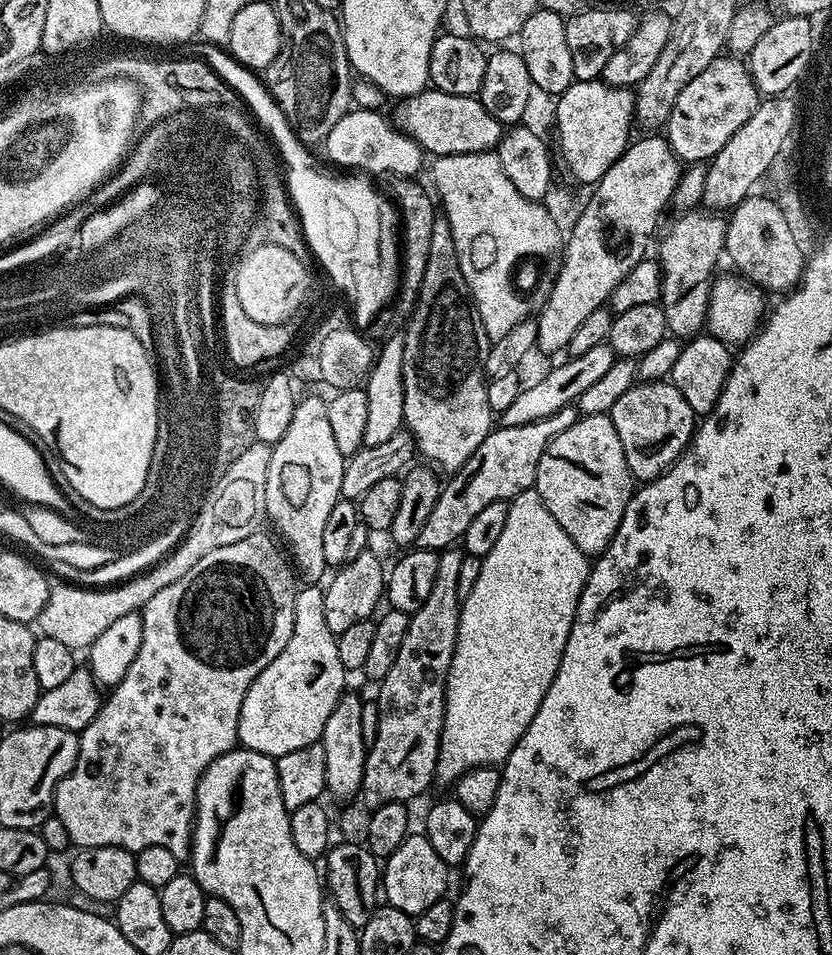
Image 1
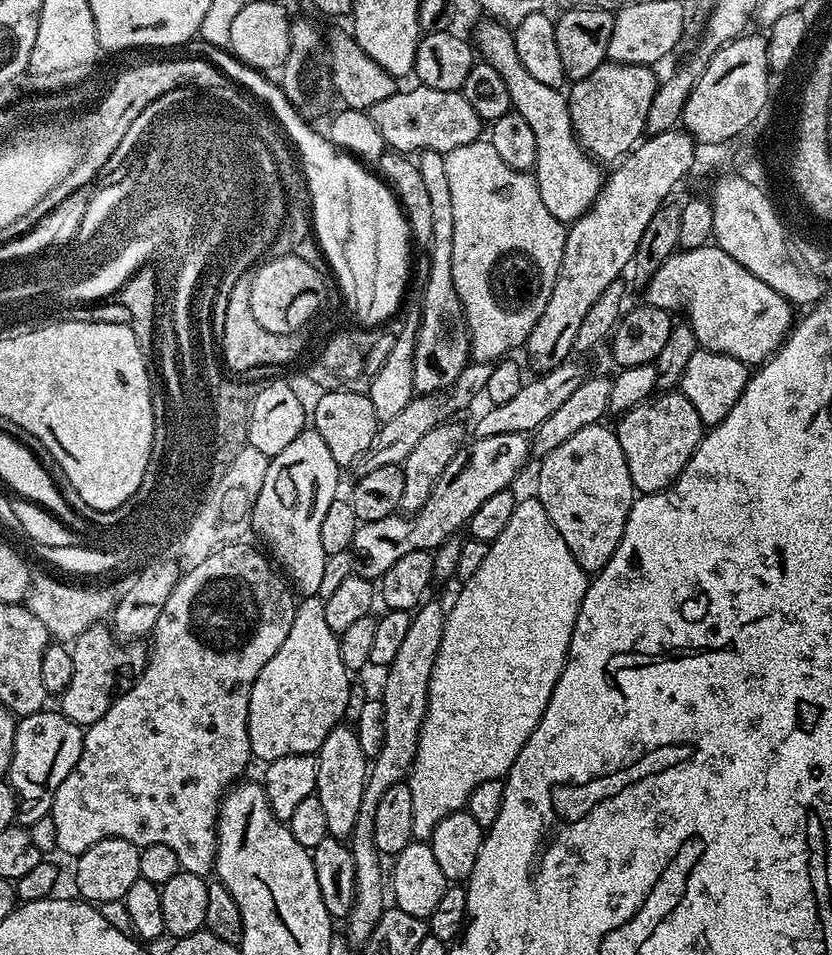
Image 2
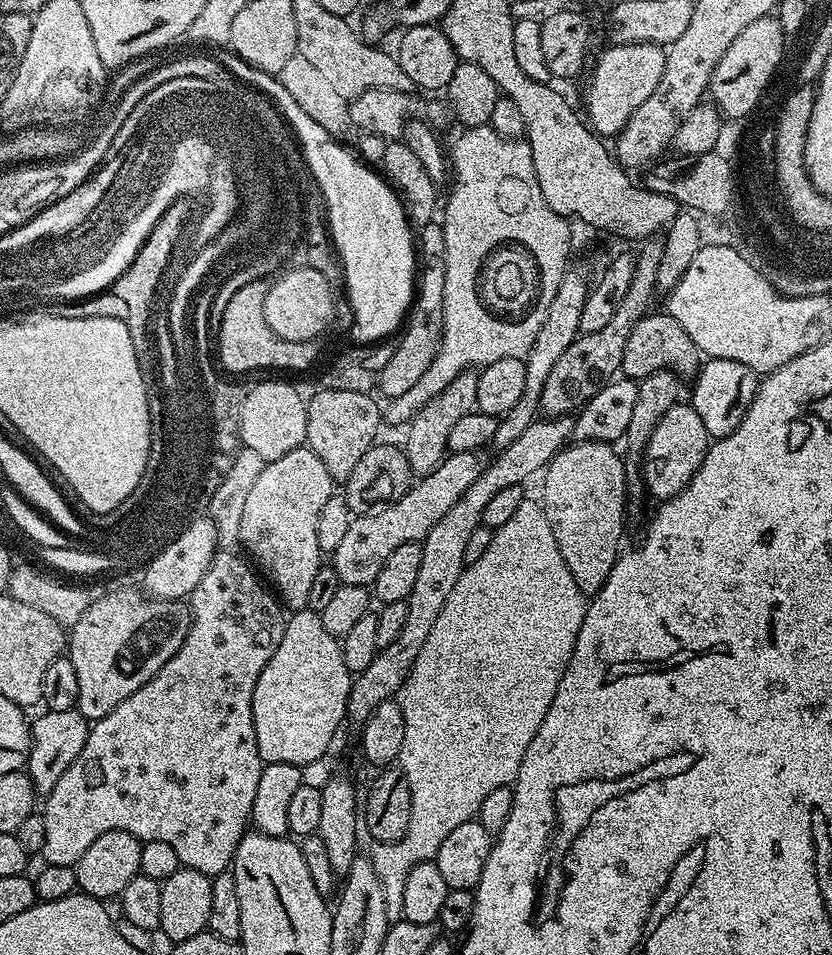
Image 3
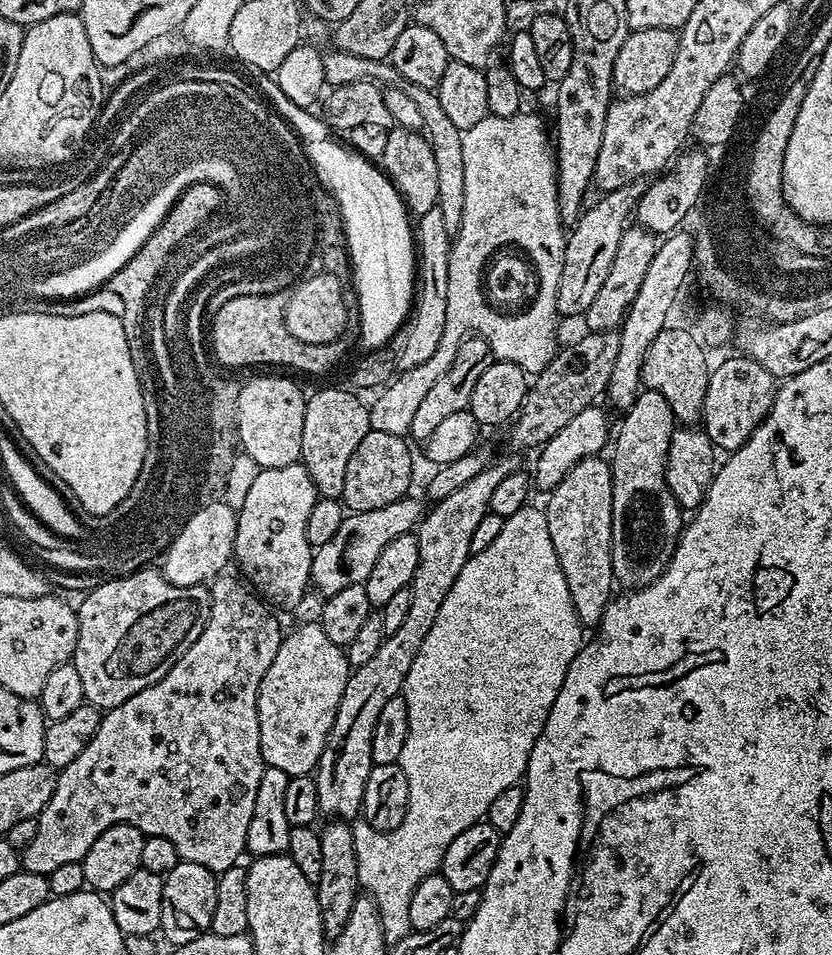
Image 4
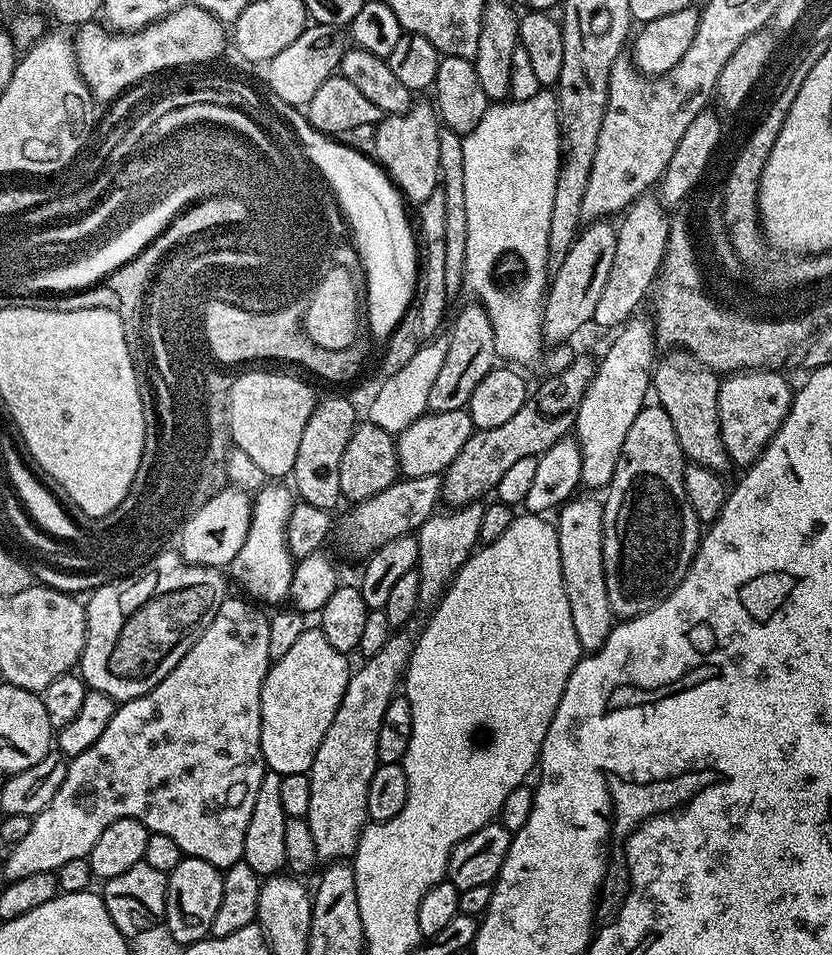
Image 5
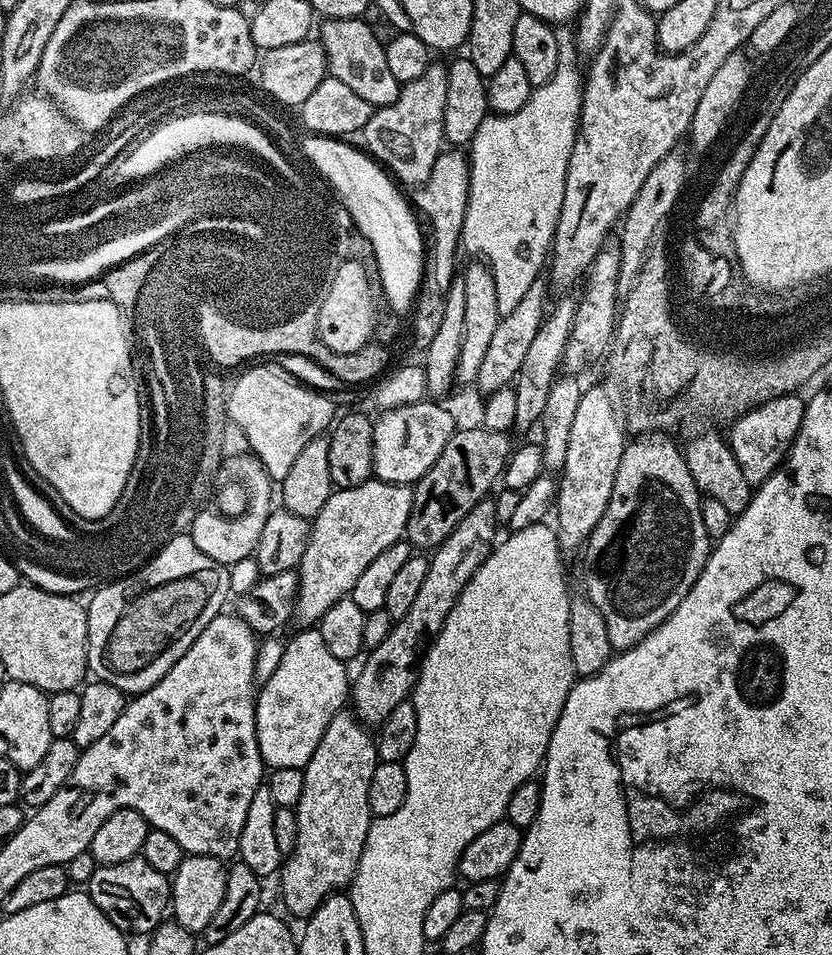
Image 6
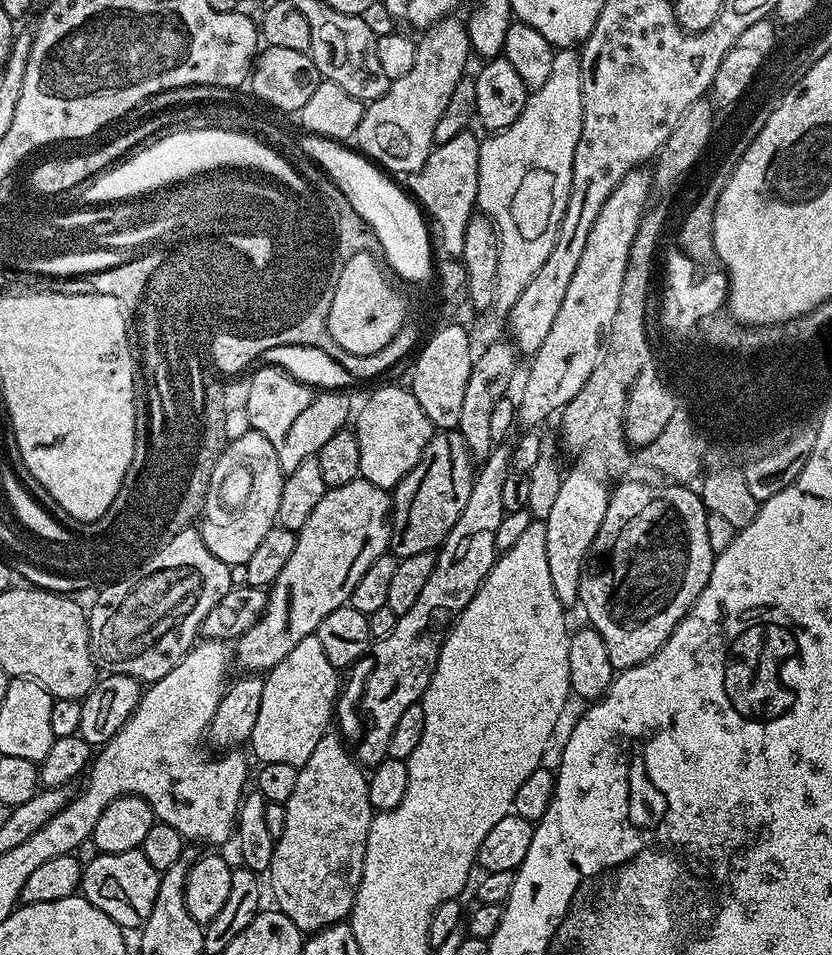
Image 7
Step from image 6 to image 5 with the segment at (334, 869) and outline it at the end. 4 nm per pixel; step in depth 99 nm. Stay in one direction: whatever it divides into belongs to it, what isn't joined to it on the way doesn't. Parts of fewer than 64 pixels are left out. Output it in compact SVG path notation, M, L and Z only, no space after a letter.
M408 630L393 631L392 637L378 650L378 654L367 657L360 669L353 671L348 678L346 694L338 706L338 714L334 714L334 722L330 722L330 730L326 730L326 738L322 738L322 746L318 746L318 754L314 754L312 770L308 773L310 782L310 810L306 817L311 833L314 834L314 846L318 848L318 861L340 862L351 857L360 841L360 833L369 823L366 810L366 790L370 790L370 778L374 778L374 770L378 763L378 730L382 727L382 714L386 714L386 706L397 695L398 685L403 681L404 671L408 668L408 660L416 645L416 636Z

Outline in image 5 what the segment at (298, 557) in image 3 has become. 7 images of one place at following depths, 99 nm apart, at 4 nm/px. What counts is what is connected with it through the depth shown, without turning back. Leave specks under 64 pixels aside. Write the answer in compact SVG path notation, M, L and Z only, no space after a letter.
M265 483L264 487L255 493L252 501L252 521L246 534L246 542L242 542L242 550L238 550L230 565L237 586L245 592L241 593L261 605L280 606L289 599L294 557L288 549L288 523L292 517L293 503L294 492L287 483Z

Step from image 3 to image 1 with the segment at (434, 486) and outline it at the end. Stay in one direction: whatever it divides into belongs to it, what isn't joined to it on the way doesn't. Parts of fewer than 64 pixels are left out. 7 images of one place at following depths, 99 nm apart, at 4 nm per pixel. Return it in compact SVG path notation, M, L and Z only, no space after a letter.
M569 406L558 410L550 418L542 418L538 422L530 422L526 426L500 426L488 433L488 437L470 454L466 463L447 477L441 487L438 502L434 502L434 510L430 510L430 518L426 518L426 526L422 526L419 547L443 550L463 541L470 521L490 502L499 500L511 501L536 483L538 458L546 450L546 446L562 430L575 424L578 412Z

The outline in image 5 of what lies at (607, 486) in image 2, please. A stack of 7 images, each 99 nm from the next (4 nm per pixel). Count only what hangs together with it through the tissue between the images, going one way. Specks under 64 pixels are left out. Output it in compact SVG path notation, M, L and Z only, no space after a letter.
M577 494L559 509L555 517L556 533L558 534L558 554L562 558L562 578L566 586L566 598L570 598L570 618L574 621L574 634L578 634L578 642L585 653L599 652L612 633L614 613L610 606L610 598L606 598L606 578L602 562L602 542L604 541L603 503L595 500L595 495Z

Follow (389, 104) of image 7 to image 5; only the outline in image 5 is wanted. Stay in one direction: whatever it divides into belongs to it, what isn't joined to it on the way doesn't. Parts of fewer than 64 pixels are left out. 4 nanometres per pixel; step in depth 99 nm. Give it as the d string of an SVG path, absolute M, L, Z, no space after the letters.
M420 102L413 103L403 116L385 115L380 123L375 125L375 159L388 173L388 179L396 185L409 205L419 206L426 202L426 198L430 198L430 194L438 191L438 185L441 183L438 166L438 138L441 127L435 107L431 103Z

